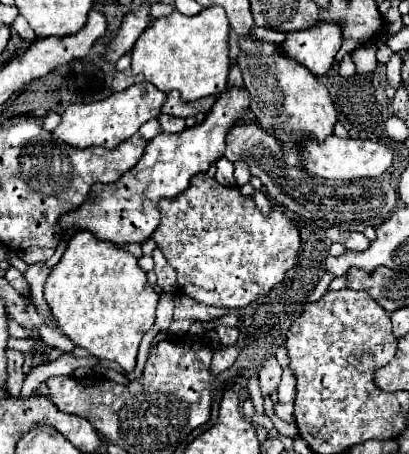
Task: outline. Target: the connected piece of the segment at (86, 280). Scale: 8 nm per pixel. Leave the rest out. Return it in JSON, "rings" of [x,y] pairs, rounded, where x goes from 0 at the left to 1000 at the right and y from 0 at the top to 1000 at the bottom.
{"rings":[[[193,507],[169,529],[154,568],[139,577],[110,621],[110,661],[149,731],[174,744],[183,762],[218,771],[242,793],[276,793],[306,819],[320,819],[330,811],[345,744],[374,718],[389,648],[359,626],[355,599],[335,586],[335,568],[325,559],[286,546],[276,533],[237,529],[213,507]]]}

